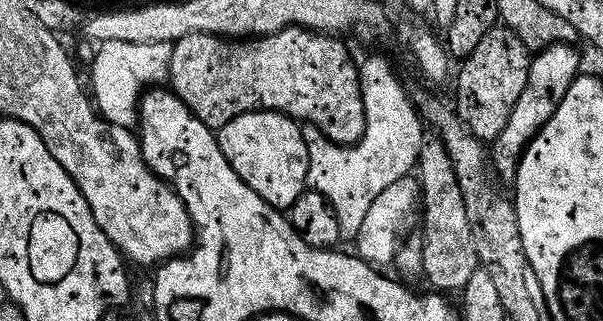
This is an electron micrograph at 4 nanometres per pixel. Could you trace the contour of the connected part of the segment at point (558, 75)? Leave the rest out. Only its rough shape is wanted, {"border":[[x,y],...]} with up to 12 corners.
{"border":[[577,49],[532,55],[529,78],[489,144],[500,181],[580,75]]}

